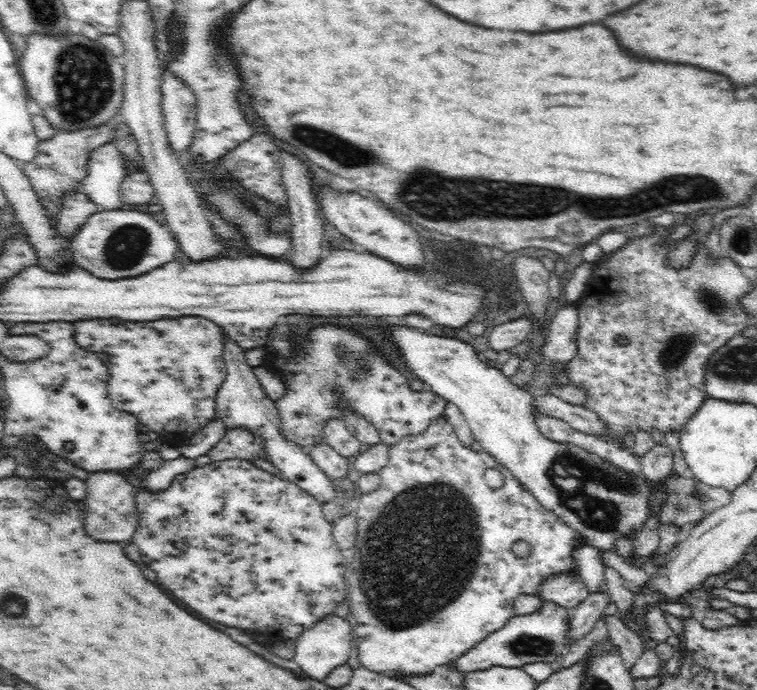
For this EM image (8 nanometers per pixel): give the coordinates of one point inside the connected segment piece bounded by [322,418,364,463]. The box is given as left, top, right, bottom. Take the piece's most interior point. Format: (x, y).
(336, 434)

